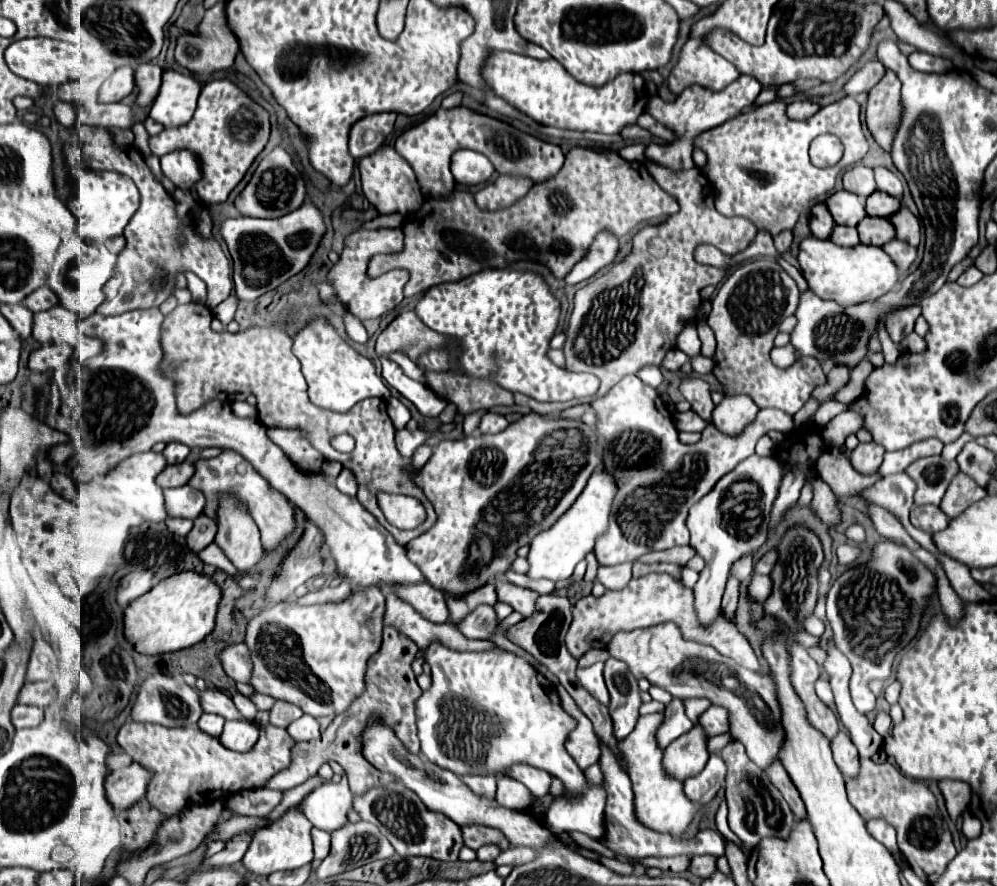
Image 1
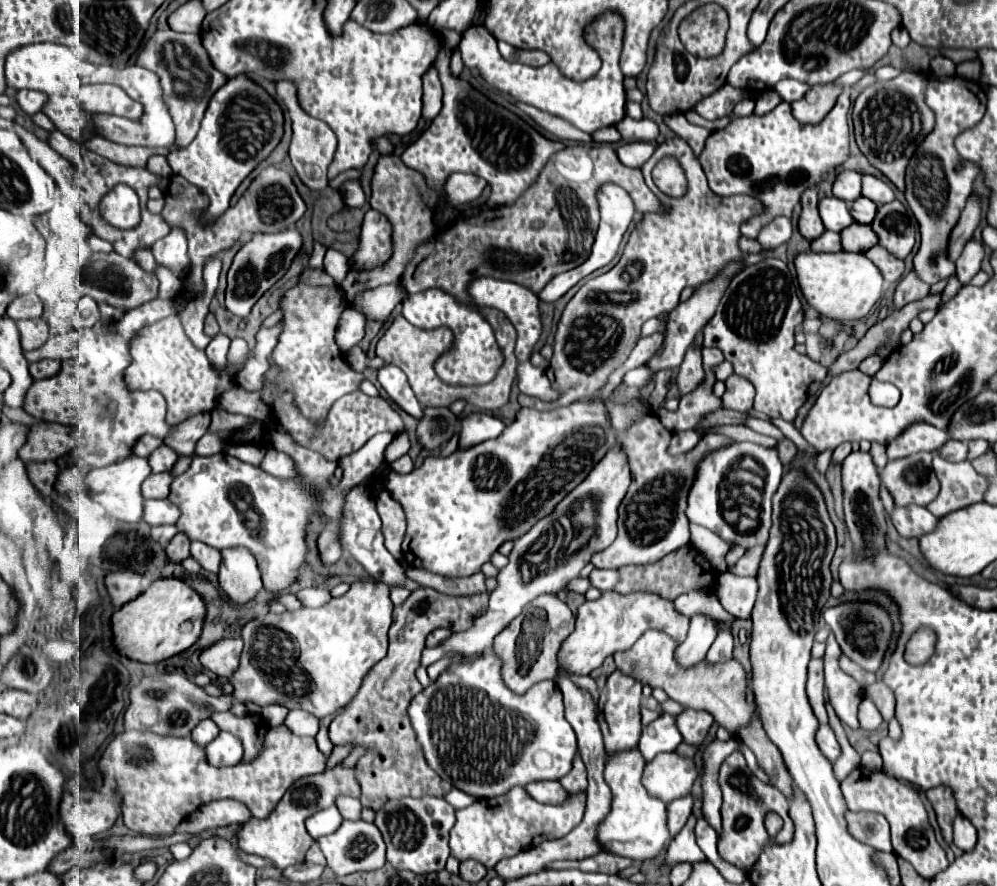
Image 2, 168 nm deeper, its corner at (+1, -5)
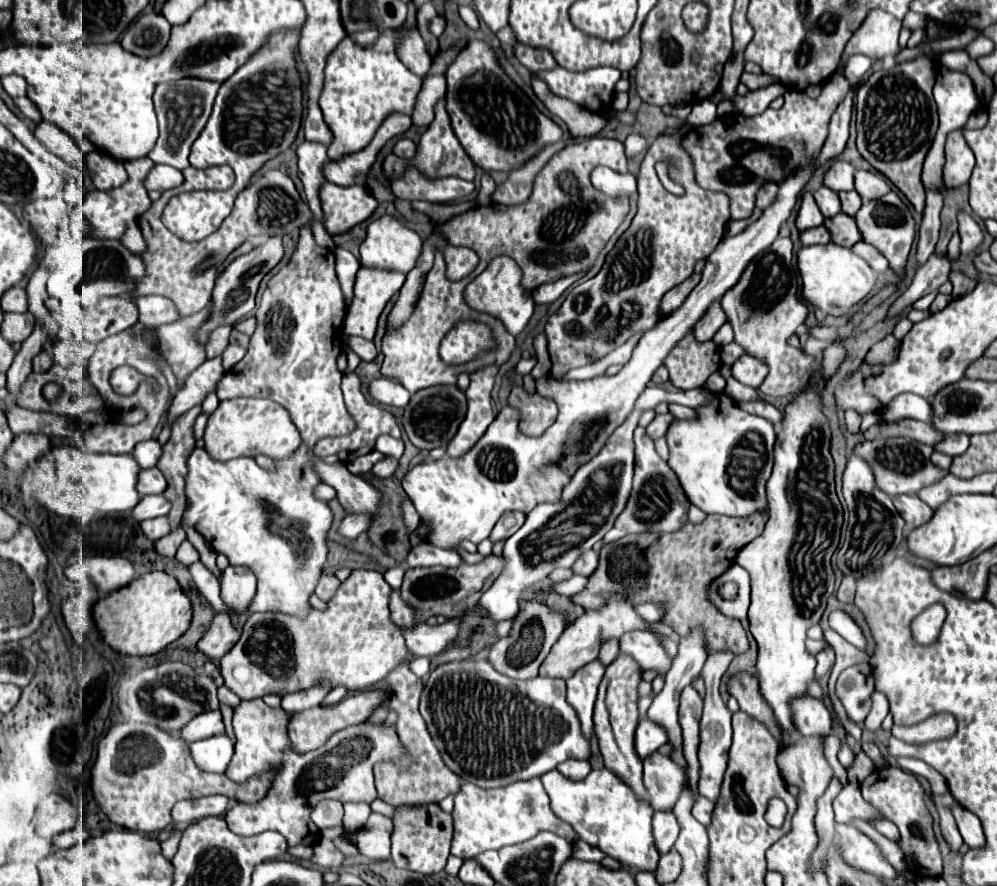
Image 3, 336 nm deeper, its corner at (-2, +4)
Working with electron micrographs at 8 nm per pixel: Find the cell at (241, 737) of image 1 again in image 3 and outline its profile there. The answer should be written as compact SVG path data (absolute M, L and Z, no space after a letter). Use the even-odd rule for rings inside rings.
M221 734L221 736L193 742L189 744L189 750L193 762L203 772L225 772L233 756L233 742L229 740L227 734Z

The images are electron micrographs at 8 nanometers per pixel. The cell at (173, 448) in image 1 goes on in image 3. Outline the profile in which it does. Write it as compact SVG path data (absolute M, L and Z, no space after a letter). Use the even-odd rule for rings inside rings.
M147 440L141 442L133 448L133 458L141 468L153 468L161 456L161 444L157 440Z

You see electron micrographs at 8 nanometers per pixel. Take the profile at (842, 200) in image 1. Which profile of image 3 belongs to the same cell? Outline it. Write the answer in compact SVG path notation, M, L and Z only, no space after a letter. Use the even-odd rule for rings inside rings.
M821 186L819 190L815 190L813 198L815 198L823 216L829 218L829 216L835 216L835 214L841 212L841 202L837 200L837 192L829 190L827 186Z

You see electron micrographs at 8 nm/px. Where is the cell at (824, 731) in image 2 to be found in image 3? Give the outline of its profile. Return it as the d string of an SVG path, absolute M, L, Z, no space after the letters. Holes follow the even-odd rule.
M801 696L791 700L793 726L801 736L827 736L831 732L831 714L823 700Z

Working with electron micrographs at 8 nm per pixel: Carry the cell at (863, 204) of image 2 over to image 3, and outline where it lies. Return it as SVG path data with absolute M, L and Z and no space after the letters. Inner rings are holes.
M855 190L851 192L839 192L839 200L841 200L841 212L853 216L859 208L861 208L861 196L857 196Z

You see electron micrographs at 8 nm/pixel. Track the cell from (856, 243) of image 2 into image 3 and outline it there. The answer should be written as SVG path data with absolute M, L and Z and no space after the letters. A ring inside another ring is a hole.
M837 214L837 216L825 218L823 226L829 230L831 242L837 244L837 246L847 246L847 248L851 248L855 242L861 240L861 234L857 232L857 226L853 224L853 218L851 218L851 216Z

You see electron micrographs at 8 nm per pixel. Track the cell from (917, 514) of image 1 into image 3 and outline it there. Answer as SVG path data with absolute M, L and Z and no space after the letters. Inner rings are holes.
M905 494L895 496L893 504L895 504L897 512L901 514L901 518L905 520L907 528L917 528L917 526L929 522L931 516L933 516L933 510L913 494L911 496L905 496Z

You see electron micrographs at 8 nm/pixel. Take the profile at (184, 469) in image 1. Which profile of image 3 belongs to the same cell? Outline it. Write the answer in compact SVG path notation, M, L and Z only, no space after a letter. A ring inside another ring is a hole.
M147 468L147 470L141 470L141 476L137 480L137 492L141 496L147 496L147 494L161 494L165 492L167 488L167 482L161 474L159 468Z

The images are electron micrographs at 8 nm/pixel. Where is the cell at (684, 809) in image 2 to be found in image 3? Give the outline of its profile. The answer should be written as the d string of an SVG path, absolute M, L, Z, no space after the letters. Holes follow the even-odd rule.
M655 812L653 814L653 838L659 854L665 854L673 848L679 836L679 824L673 812Z

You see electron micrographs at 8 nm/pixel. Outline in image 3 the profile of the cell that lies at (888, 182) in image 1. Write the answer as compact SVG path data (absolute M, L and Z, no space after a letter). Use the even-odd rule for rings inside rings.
M857 170L855 172L855 192L863 200L875 200L889 190L891 188L889 188L887 180L879 172L873 172L873 170Z

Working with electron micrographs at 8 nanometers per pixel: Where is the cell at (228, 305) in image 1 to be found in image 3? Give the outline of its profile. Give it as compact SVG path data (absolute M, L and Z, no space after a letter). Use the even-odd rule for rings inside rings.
M219 356L213 360L205 360L197 370L193 370L189 374L189 378L185 378L185 384L175 394L169 416L181 416L187 410L191 410L193 406L199 406L207 398L207 394L215 392L217 382L221 380L223 374L225 374L225 370L221 366Z

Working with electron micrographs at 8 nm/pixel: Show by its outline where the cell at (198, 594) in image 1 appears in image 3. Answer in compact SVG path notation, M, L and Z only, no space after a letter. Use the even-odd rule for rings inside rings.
M149 572L101 598L93 608L93 616L103 642L115 652L149 656L161 652L165 646L185 634L191 620L191 604L173 576L165 572Z

